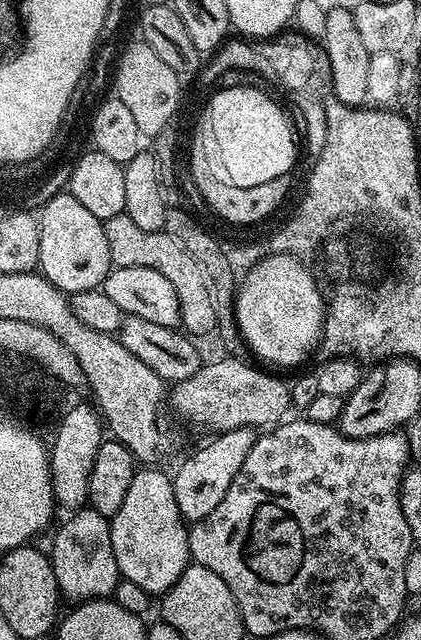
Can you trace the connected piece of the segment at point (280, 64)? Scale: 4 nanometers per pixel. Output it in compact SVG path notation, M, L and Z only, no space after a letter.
M282 31L276 37L268 39L233 40L226 40L221 48L204 62L199 73L202 83L213 87L219 75L231 68L257 72L266 82L269 80L271 84L278 85L293 100L294 107L305 120L304 152L311 156L319 155L323 151L323 143L327 143L325 99L331 93L331 63L328 62L324 44L296 31Z

